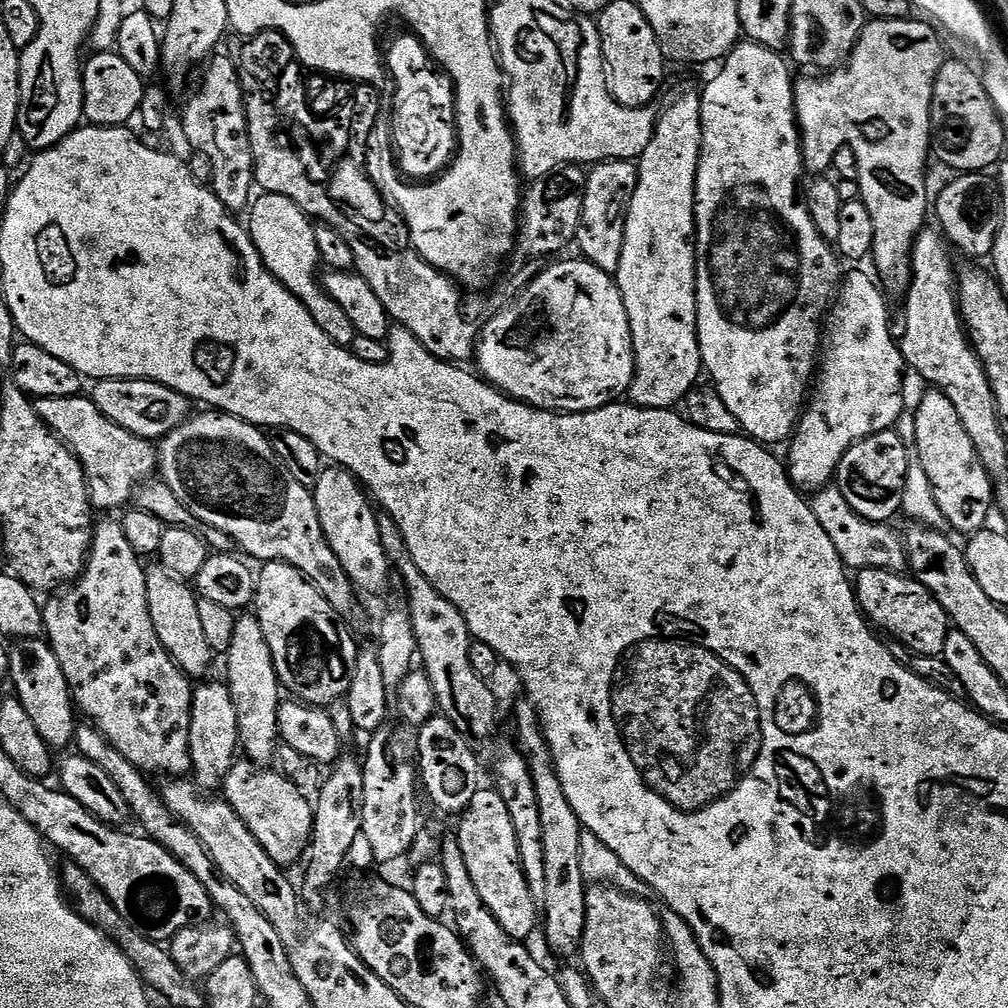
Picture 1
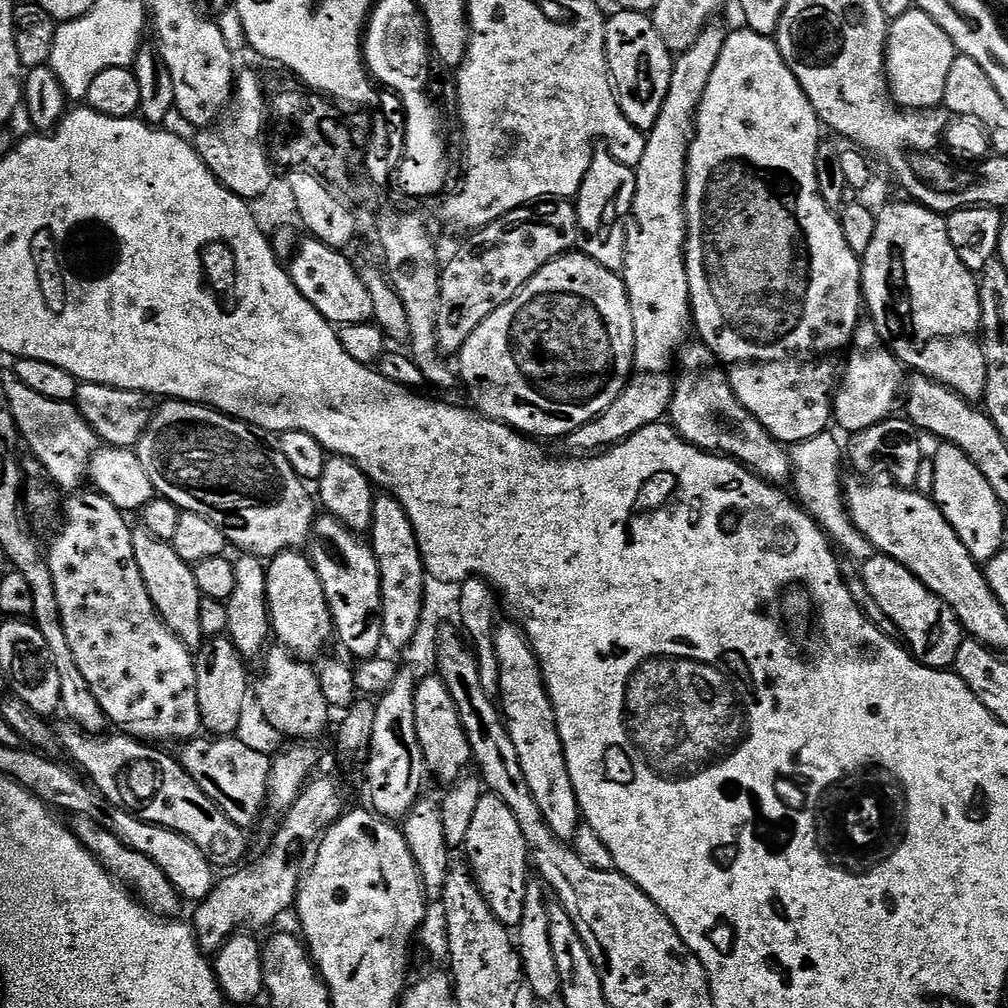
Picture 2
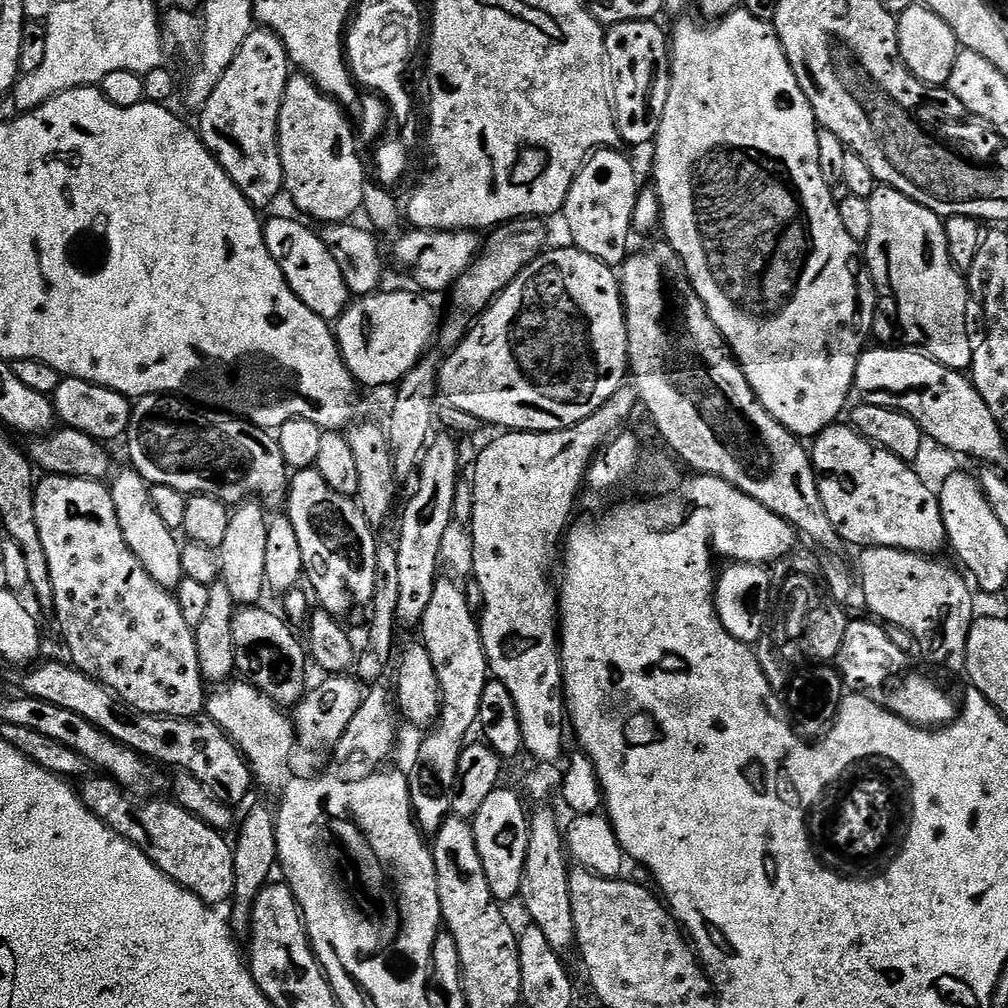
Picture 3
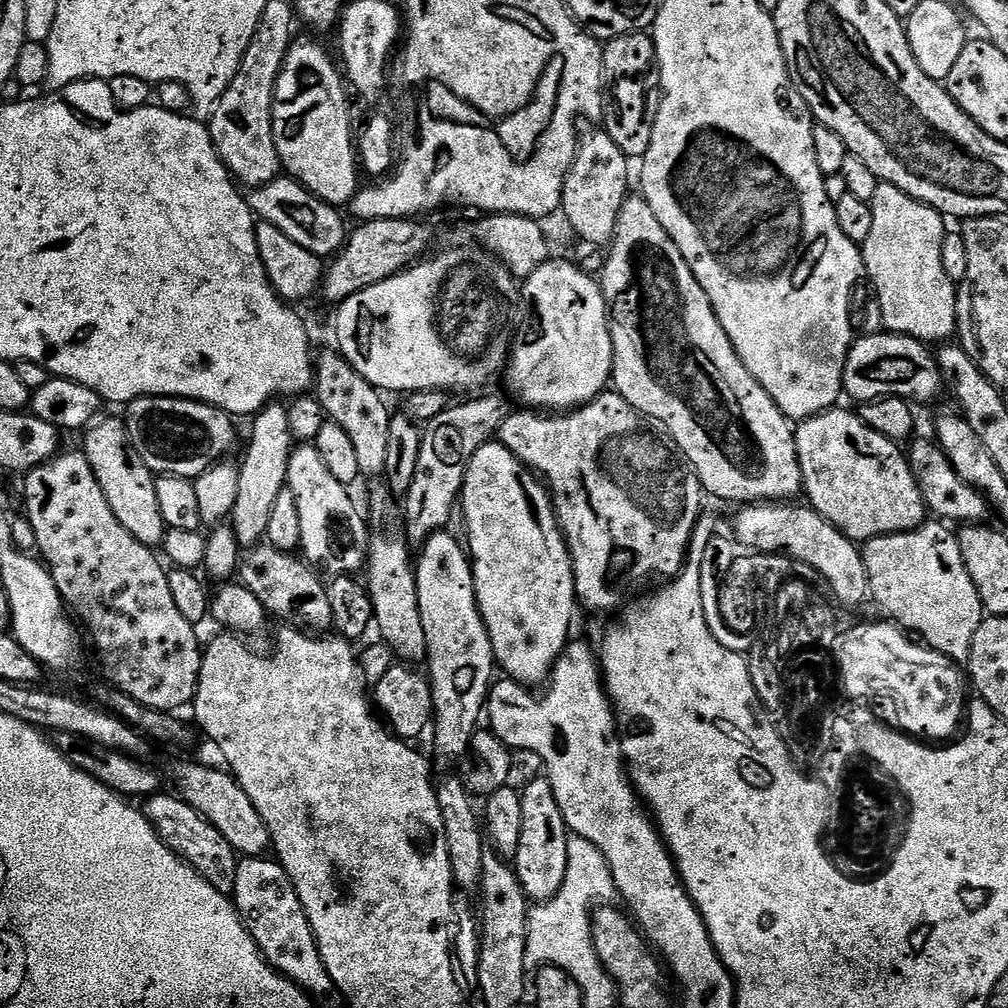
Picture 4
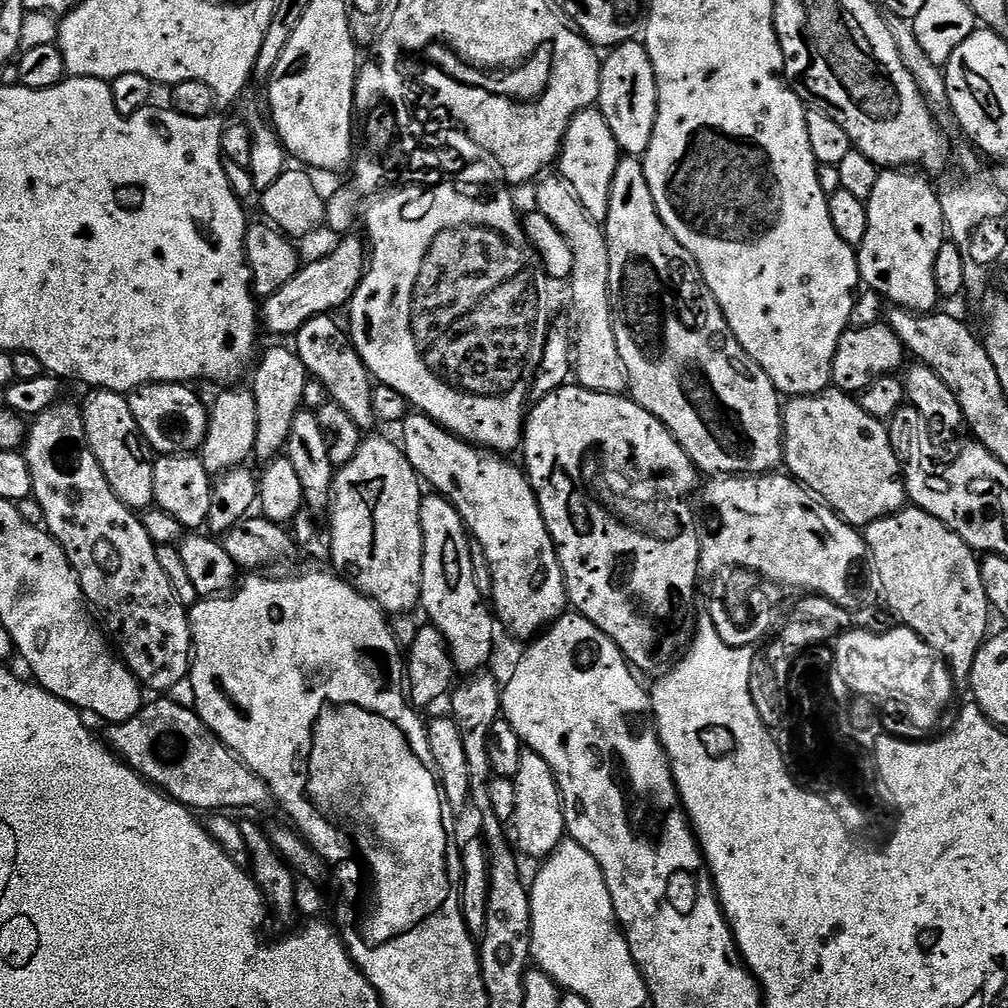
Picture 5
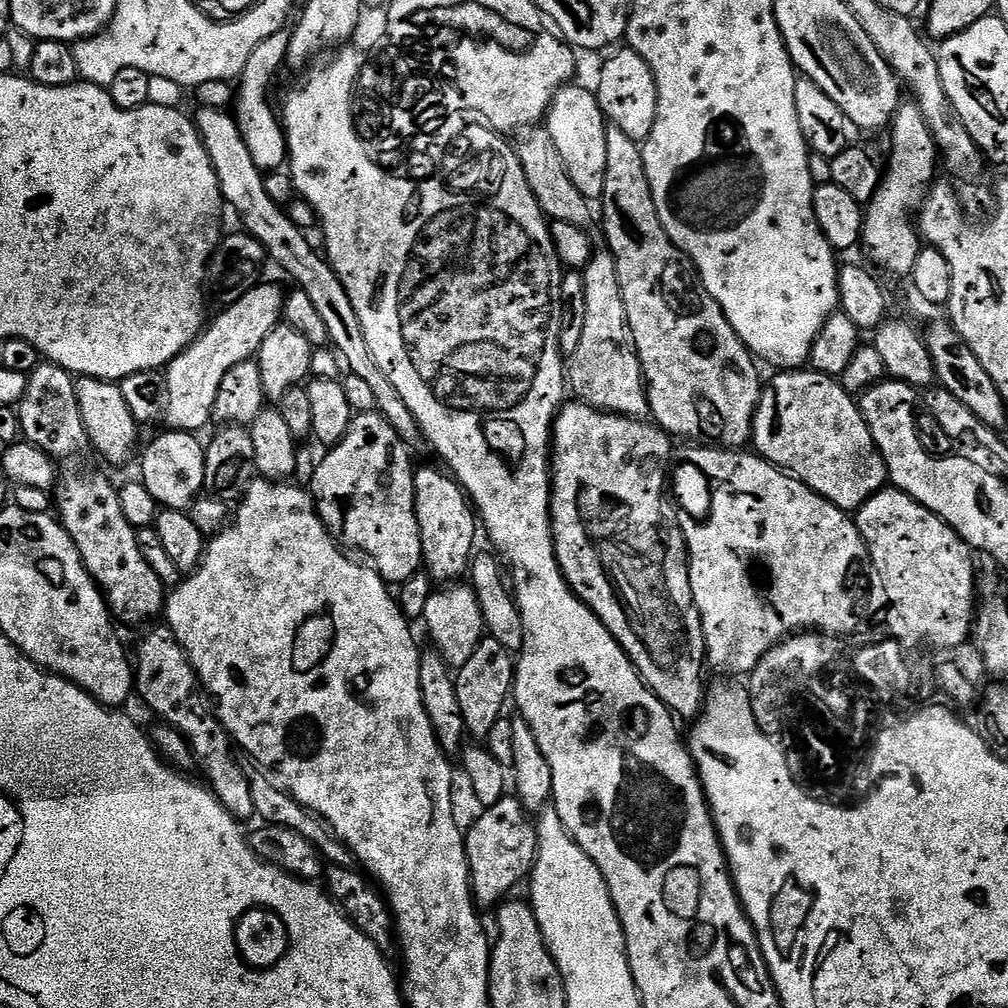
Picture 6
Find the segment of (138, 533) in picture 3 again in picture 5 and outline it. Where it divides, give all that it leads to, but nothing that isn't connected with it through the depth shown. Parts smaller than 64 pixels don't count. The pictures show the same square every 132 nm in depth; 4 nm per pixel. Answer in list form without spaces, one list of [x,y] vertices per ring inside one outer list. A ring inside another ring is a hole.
[[[97,388],[87,393],[89,396],[82,400],[82,411],[84,414],[84,429],[86,430],[86,438],[88,439],[88,449],[94,454],[94,458],[98,458],[98,466],[102,466],[102,474],[106,474],[106,482],[110,482],[110,490],[114,490],[114,494],[126,507],[133,510],[147,510],[154,504],[154,453],[148,447],[148,443],[144,441],[142,430],[138,426],[138,422],[134,418],[134,410],[130,410],[128,398],[125,393],[111,392],[105,388]]]

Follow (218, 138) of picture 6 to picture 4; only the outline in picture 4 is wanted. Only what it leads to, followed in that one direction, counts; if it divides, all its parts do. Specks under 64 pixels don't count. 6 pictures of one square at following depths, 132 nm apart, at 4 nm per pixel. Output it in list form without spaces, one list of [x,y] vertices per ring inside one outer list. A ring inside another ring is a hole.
[[[489,442],[484,444],[474,454],[472,461],[468,463],[466,478],[464,479],[464,491],[462,493],[462,503],[465,508],[466,522],[469,524],[467,551],[470,553],[472,562],[472,577],[474,578],[474,590],[476,591],[476,601],[480,607],[480,613],[484,619],[486,630],[490,634],[492,643],[492,655],[495,663],[504,667],[503,675],[516,681],[517,684],[525,686],[543,685],[552,675],[552,667],[556,665],[556,659],[564,652],[564,647],[570,642],[572,632],[572,619],[576,616],[578,609],[578,597],[576,595],[576,575],[572,569],[572,555],[568,553],[568,541],[564,539],[564,533],[560,531],[560,521],[556,518],[556,507],[552,505],[552,497],[549,489],[545,487],[539,476],[532,469],[527,468],[517,456],[506,446],[499,442]]]

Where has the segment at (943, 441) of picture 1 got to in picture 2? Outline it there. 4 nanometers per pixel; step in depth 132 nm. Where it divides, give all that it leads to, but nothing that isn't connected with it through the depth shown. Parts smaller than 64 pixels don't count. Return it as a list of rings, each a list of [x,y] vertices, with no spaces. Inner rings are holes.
[[[944,442],[931,457],[934,464],[934,484],[931,497],[942,510],[946,522],[954,526],[958,538],[962,538],[962,546],[970,550],[977,562],[987,562],[994,554],[1005,547],[1004,544],[1004,512],[998,494],[994,494],[994,486],[982,478],[982,470],[958,450],[958,446]]]

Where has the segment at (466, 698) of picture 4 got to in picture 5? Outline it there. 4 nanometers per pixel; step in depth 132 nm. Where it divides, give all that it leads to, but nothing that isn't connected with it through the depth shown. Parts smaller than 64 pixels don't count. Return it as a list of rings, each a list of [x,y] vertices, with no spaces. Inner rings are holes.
[[[428,494],[420,502],[420,521],[424,535],[424,561],[422,562],[421,609],[428,611],[431,627],[444,636],[456,671],[475,674],[485,667],[492,656],[492,643],[496,640],[497,621],[486,603],[486,597],[474,586],[474,562],[470,533],[456,507],[439,494]]]

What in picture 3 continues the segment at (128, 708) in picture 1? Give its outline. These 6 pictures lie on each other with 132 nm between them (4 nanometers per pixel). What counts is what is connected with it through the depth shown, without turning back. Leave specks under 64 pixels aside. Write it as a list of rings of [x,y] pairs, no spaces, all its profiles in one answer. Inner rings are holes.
[[[45,475],[36,485],[36,497],[34,498],[34,514],[38,518],[38,534],[42,534],[42,546],[46,550],[46,562],[50,562],[50,582],[54,586],[54,598],[52,608],[56,612],[56,624],[64,635],[64,644],[68,647],[71,663],[90,678],[102,682],[114,694],[121,696],[131,708],[136,708],[146,714],[155,716],[186,716],[196,718],[206,708],[206,681],[200,663],[198,662],[198,646],[194,629],[186,626],[186,618],[182,618],[182,610],[178,606],[175,595],[169,589],[158,586],[150,574],[146,574],[146,566],[134,558],[134,550],[126,546],[126,538],[122,534],[122,526],[118,526],[118,514],[114,510],[114,498],[107,483],[99,480],[87,480],[86,478],[74,478],[73,476]]]

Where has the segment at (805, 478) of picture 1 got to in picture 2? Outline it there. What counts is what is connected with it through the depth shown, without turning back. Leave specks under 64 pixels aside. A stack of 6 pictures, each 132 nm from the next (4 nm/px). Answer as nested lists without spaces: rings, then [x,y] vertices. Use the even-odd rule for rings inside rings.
[[[871,322],[857,325],[847,356],[848,365],[845,368],[843,365],[838,387],[832,398],[832,414],[837,425],[840,423],[848,434],[855,434],[893,415],[892,407],[896,404],[896,395],[899,392],[901,395],[906,372]]]

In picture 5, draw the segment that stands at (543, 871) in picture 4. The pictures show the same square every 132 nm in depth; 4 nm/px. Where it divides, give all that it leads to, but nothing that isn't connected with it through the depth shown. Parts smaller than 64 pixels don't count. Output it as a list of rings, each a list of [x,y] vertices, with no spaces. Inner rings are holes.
[[[533,748],[522,750],[522,759],[518,761],[518,774],[514,777],[514,814],[510,828],[516,831],[514,844],[521,853],[533,856],[536,862],[543,861],[566,838],[564,826],[564,803],[560,797],[560,787],[550,762],[542,758]]]

